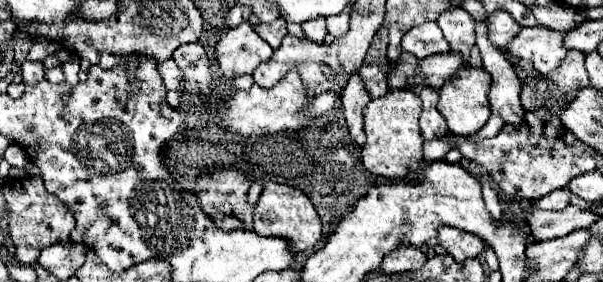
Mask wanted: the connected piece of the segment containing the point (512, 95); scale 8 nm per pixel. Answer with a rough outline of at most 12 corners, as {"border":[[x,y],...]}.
{"border":[[486,20],[476,22],[476,46],[492,76],[492,114],[506,124],[526,124],[520,80],[486,36]]}

